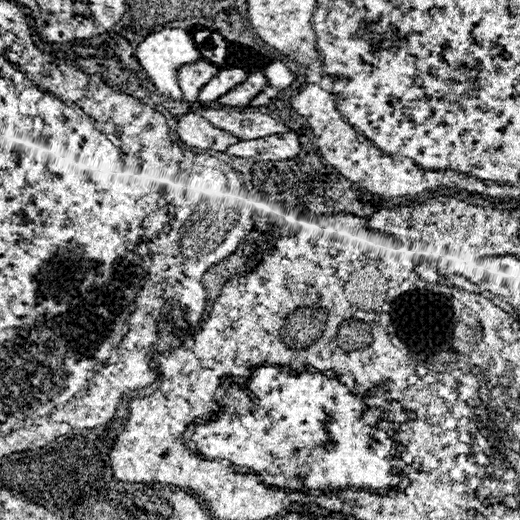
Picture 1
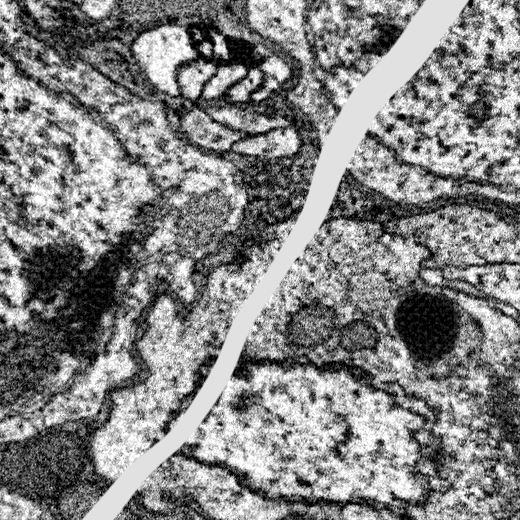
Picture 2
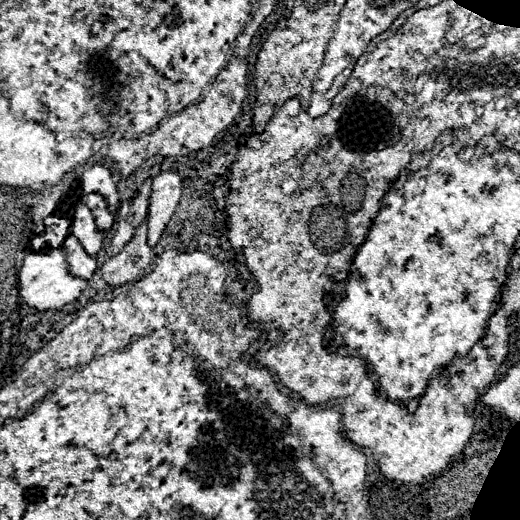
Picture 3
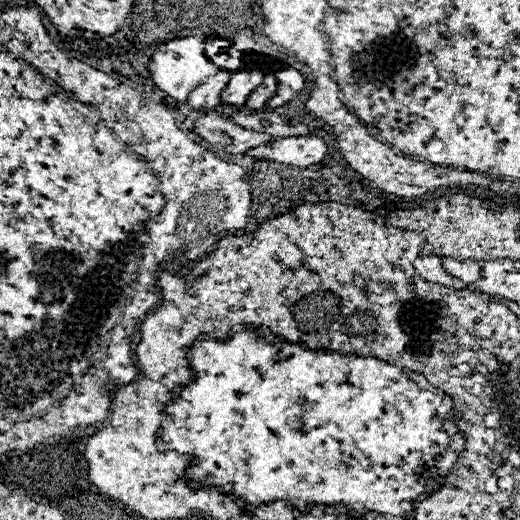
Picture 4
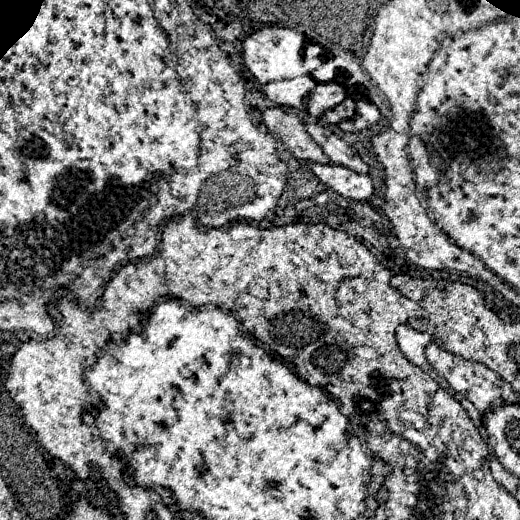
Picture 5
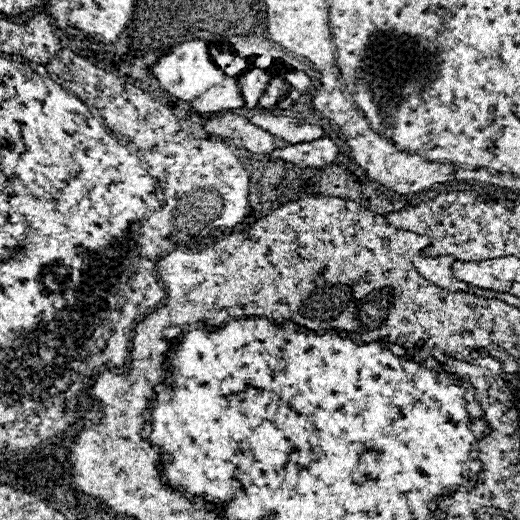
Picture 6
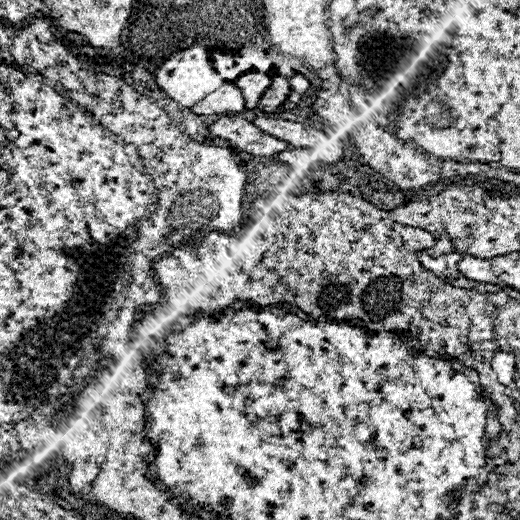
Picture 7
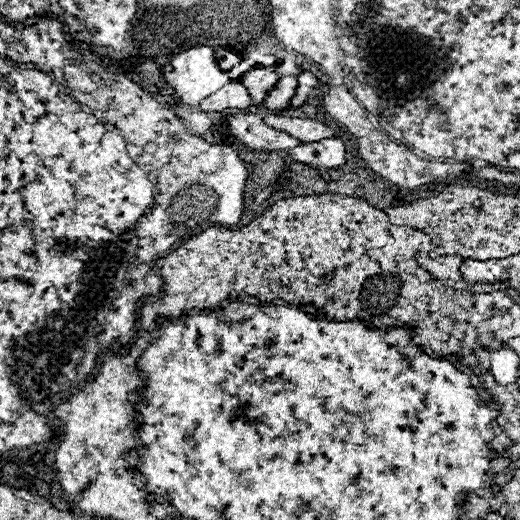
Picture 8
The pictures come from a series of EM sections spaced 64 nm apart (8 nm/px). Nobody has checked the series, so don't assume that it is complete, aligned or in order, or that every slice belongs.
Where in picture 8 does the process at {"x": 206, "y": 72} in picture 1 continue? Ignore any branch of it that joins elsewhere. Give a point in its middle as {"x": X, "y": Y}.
{"x": 235, "y": 95}

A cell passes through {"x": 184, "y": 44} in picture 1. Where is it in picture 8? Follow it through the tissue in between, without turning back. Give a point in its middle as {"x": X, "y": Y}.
{"x": 194, "y": 74}

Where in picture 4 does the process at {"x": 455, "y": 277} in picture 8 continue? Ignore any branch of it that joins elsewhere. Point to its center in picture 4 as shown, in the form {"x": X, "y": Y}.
{"x": 429, "y": 268}

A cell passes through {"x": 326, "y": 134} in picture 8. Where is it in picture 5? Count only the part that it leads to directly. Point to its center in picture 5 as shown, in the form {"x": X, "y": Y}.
{"x": 338, "y": 150}

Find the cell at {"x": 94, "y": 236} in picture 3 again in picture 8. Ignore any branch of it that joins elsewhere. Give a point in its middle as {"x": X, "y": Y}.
{"x": 259, "y": 81}

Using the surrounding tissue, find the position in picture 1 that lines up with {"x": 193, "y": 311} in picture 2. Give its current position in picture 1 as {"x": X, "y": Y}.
{"x": 203, "y": 317}

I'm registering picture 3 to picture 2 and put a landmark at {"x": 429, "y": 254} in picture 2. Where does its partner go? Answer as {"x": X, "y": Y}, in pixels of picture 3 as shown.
{"x": 297, "y": 103}

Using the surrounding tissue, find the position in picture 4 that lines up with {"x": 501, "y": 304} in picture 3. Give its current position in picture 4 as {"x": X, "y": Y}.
{"x": 291, "y": 503}

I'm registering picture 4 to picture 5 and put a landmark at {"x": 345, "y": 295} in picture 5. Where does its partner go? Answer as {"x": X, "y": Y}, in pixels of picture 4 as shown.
{"x": 352, "y": 255}

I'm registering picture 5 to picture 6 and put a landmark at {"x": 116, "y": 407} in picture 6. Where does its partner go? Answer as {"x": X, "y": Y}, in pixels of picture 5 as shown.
{"x": 66, "y": 330}

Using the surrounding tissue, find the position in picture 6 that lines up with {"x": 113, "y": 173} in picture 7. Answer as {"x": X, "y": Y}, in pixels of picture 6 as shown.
{"x": 116, "y": 170}

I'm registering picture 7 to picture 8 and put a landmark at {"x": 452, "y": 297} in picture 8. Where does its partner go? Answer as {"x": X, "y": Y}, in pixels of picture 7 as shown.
{"x": 455, "y": 294}

